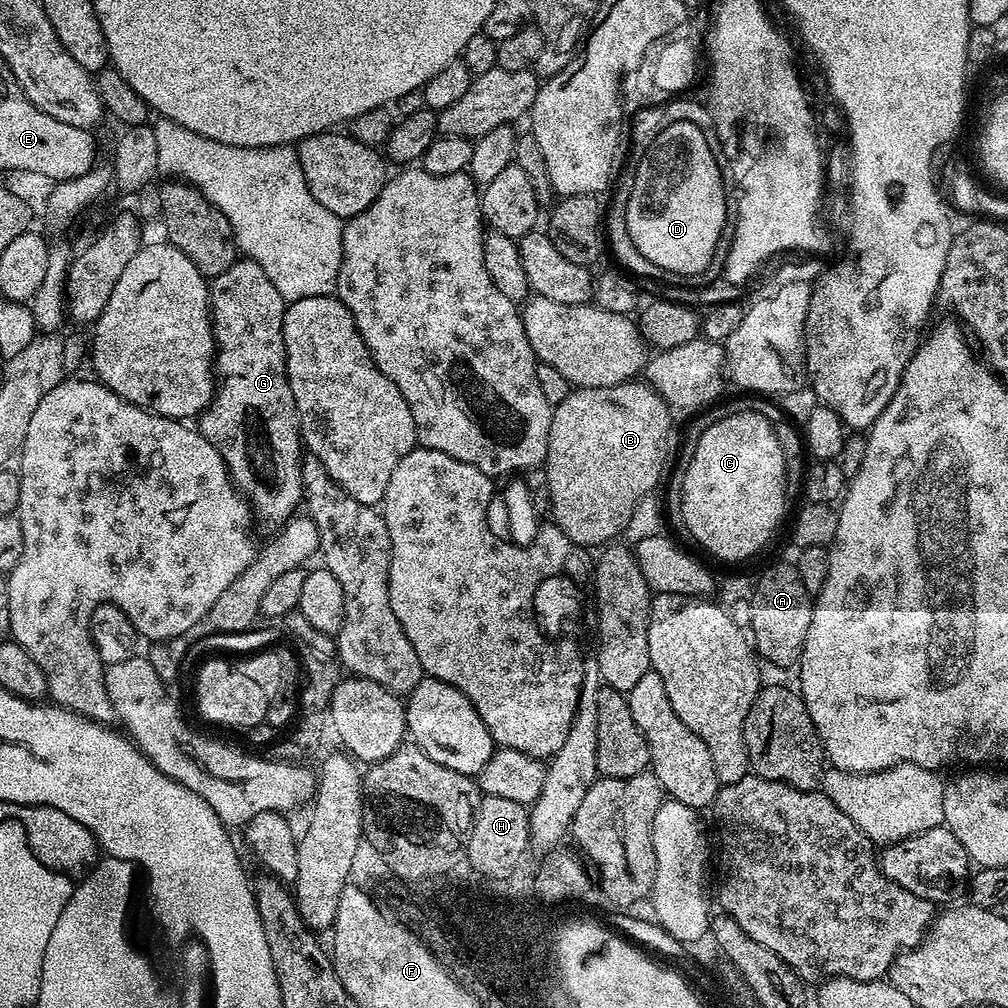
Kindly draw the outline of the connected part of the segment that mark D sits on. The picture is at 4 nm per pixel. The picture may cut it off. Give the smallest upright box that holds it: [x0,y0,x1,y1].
[626,120,730,276]

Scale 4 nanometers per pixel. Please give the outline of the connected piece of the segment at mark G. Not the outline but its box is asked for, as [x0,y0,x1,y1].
[198,258,306,526]

